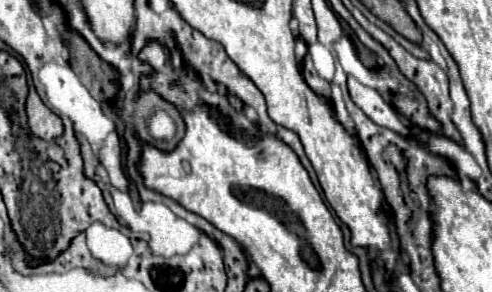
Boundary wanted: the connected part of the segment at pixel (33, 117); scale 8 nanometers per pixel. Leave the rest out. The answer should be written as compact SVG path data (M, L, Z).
M30 87L28 93L28 123L30 129L36 137L44 139L44 141L52 141L58 139L64 133L64 125L62 119L52 113L40 99L40 95L36 93L36 87Z

